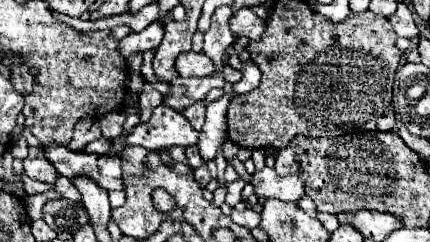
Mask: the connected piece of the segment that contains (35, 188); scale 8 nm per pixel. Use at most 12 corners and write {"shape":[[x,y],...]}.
{"shape":[[22,176],[28,196],[54,190],[52,184],[42,184]]}

